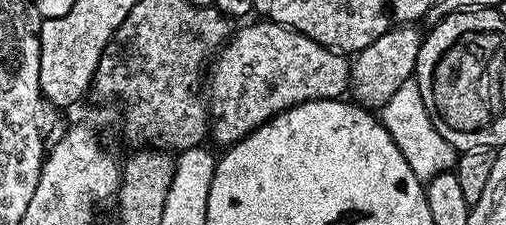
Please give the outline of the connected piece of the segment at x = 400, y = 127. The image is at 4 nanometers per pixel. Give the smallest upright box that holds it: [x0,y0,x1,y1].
[381,79,457,183]

